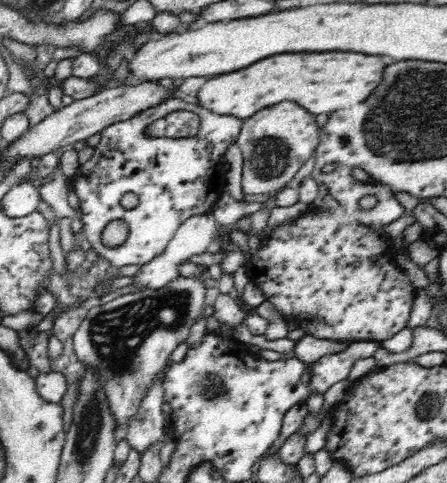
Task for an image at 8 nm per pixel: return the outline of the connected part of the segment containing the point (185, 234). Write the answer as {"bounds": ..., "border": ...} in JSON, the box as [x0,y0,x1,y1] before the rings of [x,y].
{"bounds":[127,214,218,290],"border":[[[214,214],[205,216],[194,216],[188,218],[178,228],[172,237],[172,240],[166,244],[156,256],[153,256],[150,260],[147,260],[144,264],[141,264],[134,274],[131,275],[131,279],[127,284],[128,288],[137,288],[138,290],[160,290],[160,288],[166,288],[170,283],[174,282],[176,278],[180,278],[180,270],[178,266],[182,264],[190,263],[192,256],[200,256],[205,253],[210,246],[210,242],[213,241],[214,232],[218,224],[214,219]]]}

